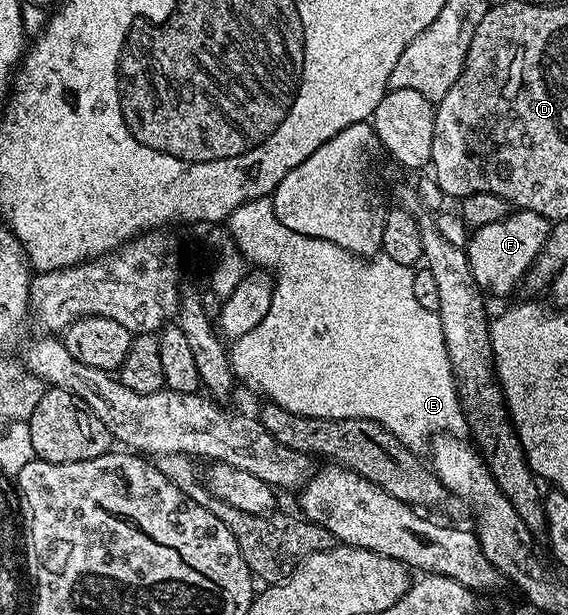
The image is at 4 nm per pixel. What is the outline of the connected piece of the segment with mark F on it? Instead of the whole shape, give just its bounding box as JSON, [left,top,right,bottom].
[465,210,549,296]

